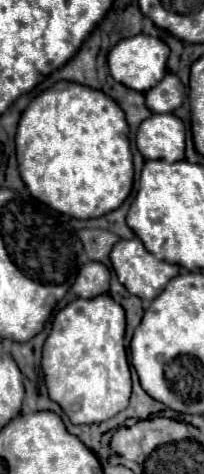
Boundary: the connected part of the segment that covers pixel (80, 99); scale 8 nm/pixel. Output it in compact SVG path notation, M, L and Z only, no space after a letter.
M58 81L42 95L32 99L18 123L16 157L20 177L26 183L30 195L56 209L58 213L66 213L76 219L102 217L118 209L132 191L134 171L124 111L106 93L80 83Z

